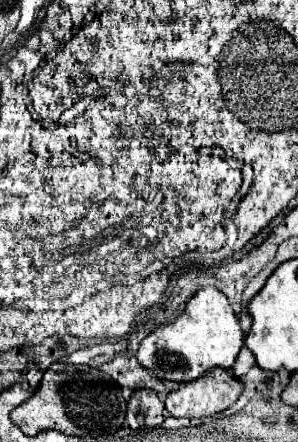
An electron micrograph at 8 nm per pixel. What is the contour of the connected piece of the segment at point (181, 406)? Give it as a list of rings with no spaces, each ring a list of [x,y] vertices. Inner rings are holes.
[[[213,368],[211,372],[205,372],[205,376],[199,376],[197,380],[179,384],[177,390],[169,392],[165,398],[165,408],[171,416],[175,418],[203,418],[203,416],[213,416],[225,408],[229,408],[239,394],[243,392],[245,384],[233,376],[231,370],[221,370],[221,368]]]

